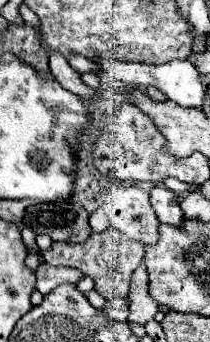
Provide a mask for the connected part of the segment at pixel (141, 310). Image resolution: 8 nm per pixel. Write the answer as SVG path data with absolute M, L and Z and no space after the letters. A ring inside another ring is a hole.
M143 261L135 269L133 279L131 279L129 305L131 305L129 321L137 323L137 325L147 325L159 311L159 305L147 295L147 267Z

